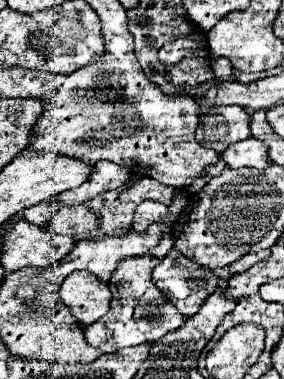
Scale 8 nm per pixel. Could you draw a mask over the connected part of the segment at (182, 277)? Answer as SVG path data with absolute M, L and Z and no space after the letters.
M172 249L158 267L154 267L152 273L152 281L154 285L160 289L160 293L188 319L194 317L202 303L214 293L214 289L218 287L218 277L214 275L214 271L210 269L202 269L200 265L194 265L194 261L190 261L188 257L184 257L182 253L178 253L176 249Z

